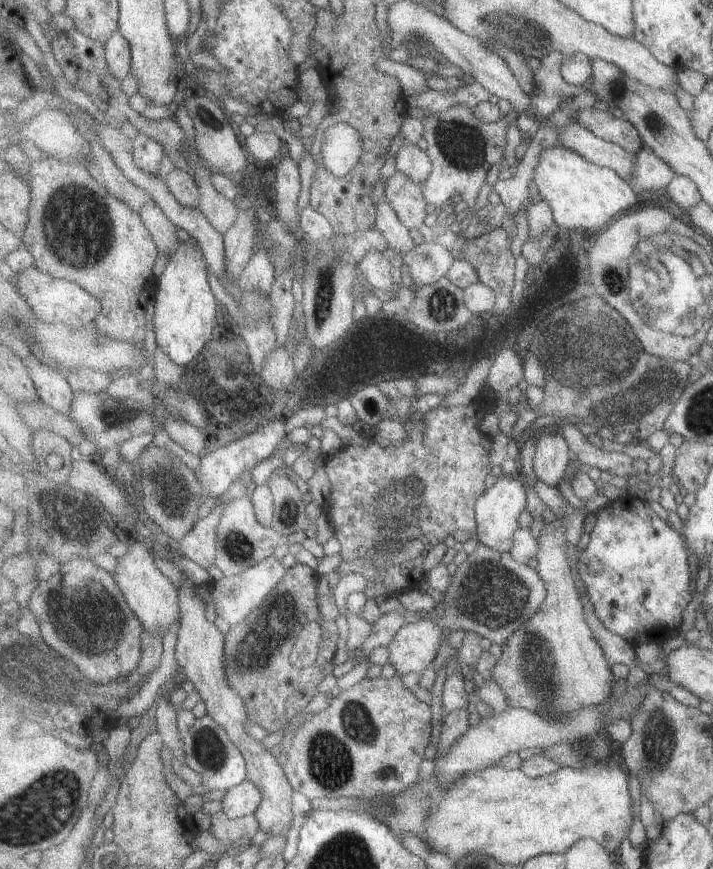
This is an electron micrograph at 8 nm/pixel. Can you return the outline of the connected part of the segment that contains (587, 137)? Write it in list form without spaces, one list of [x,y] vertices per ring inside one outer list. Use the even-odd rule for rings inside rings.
[[[577,121],[560,130],[558,142],[589,162],[612,168],[623,180],[630,181],[634,175],[637,153],[629,152],[618,144],[599,138]]]

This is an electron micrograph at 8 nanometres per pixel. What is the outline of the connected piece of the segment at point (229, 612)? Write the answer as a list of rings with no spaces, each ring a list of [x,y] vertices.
[[[271,555],[265,561],[258,562],[257,565],[241,574],[230,577],[224,576],[217,581],[209,581],[207,585],[217,617],[225,622],[229,622],[229,620],[237,622],[237,618],[245,620],[273,592],[273,589],[283,580],[289,569],[287,566],[283,566],[281,560],[277,560],[274,555]]]

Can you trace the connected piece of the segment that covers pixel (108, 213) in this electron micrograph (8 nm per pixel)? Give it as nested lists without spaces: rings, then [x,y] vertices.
[[[45,158],[43,162],[35,162],[31,168],[31,192],[33,192],[33,202],[31,202],[31,220],[27,226],[27,234],[25,234],[25,244],[29,248],[29,252],[35,256],[35,264],[39,270],[55,276],[55,278],[67,278],[71,282],[77,282],[79,286],[83,286],[85,290],[91,290],[91,294],[95,294],[95,298],[99,298],[103,302],[103,312],[100,313],[98,319],[95,319],[95,330],[97,332],[105,332],[108,337],[115,340],[123,340],[130,342],[134,347],[143,348],[143,342],[147,338],[147,304],[151,302],[151,284],[155,282],[156,274],[154,266],[160,257],[158,243],[155,242],[154,235],[148,229],[148,226],[142,221],[137,214],[126,202],[111,194],[107,187],[97,182],[91,171],[87,167],[57,160],[57,158]]]

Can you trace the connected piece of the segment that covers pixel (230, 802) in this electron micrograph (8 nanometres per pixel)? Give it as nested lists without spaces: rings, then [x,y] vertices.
[[[247,778],[227,791],[222,798],[222,810],[229,818],[236,819],[254,814],[262,800],[261,788]]]

